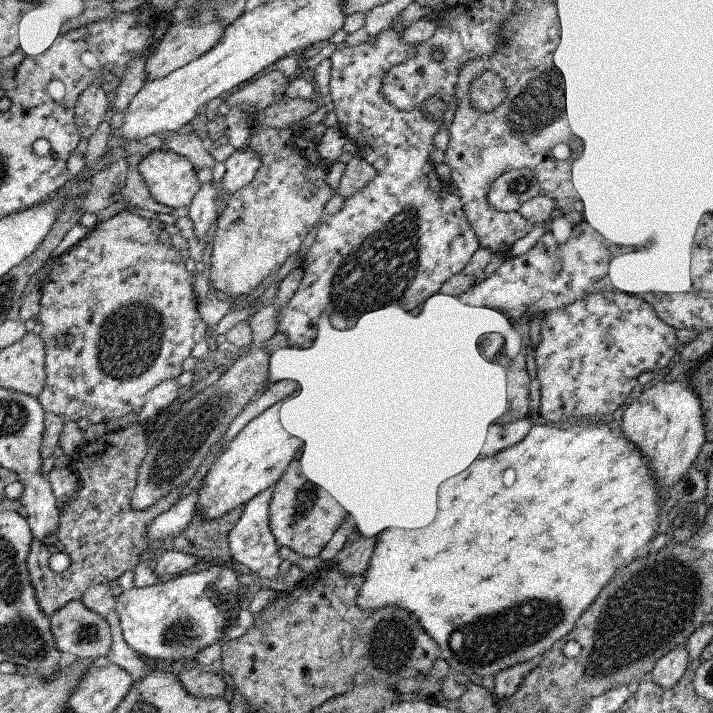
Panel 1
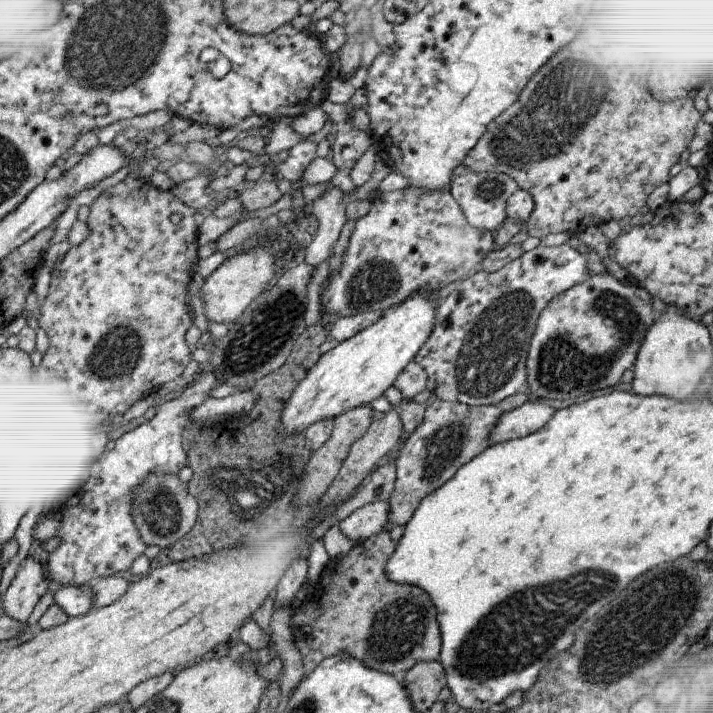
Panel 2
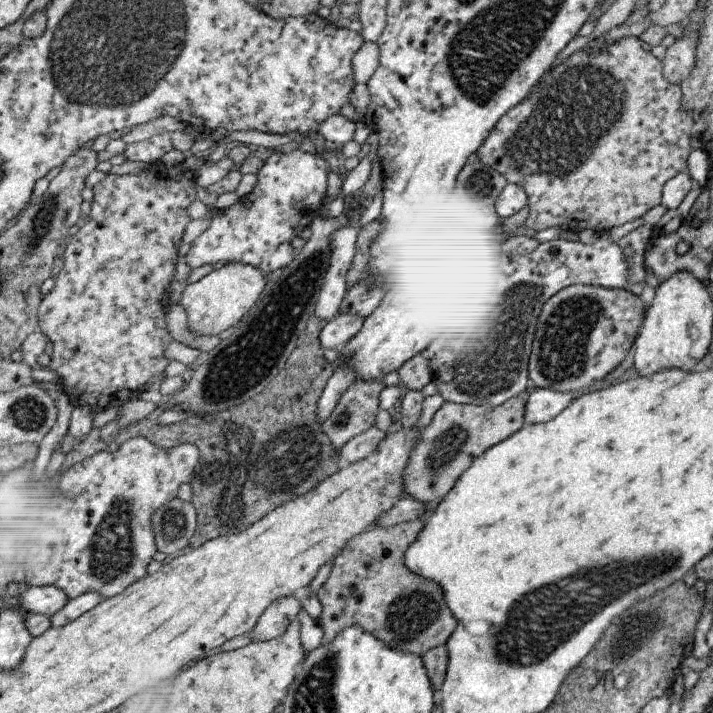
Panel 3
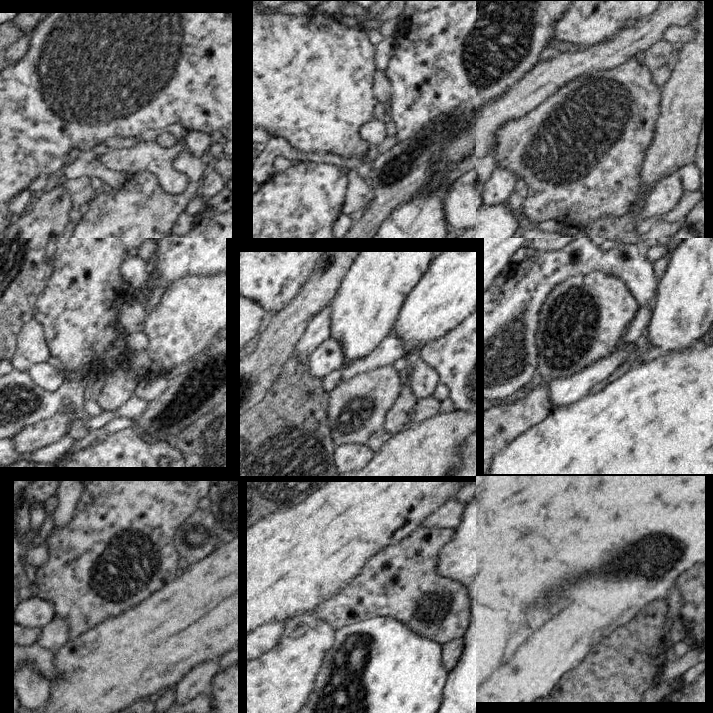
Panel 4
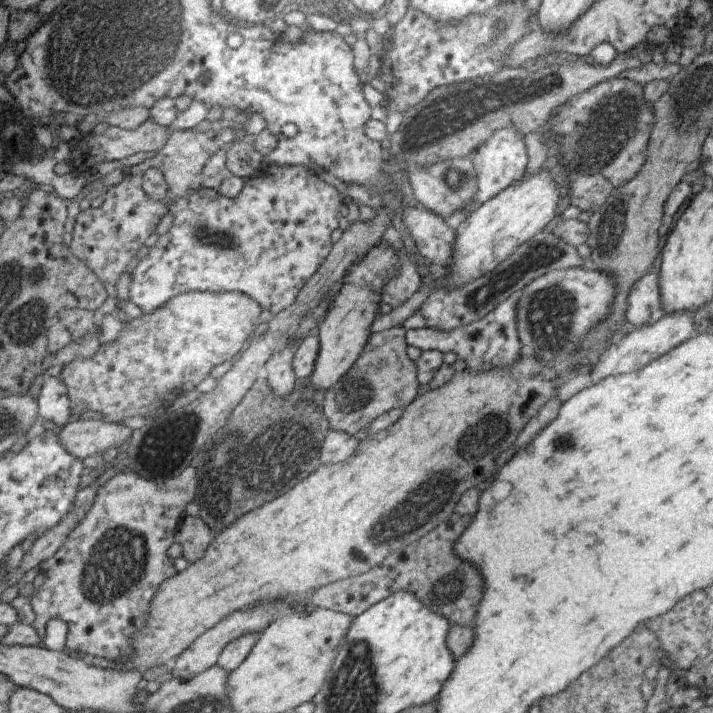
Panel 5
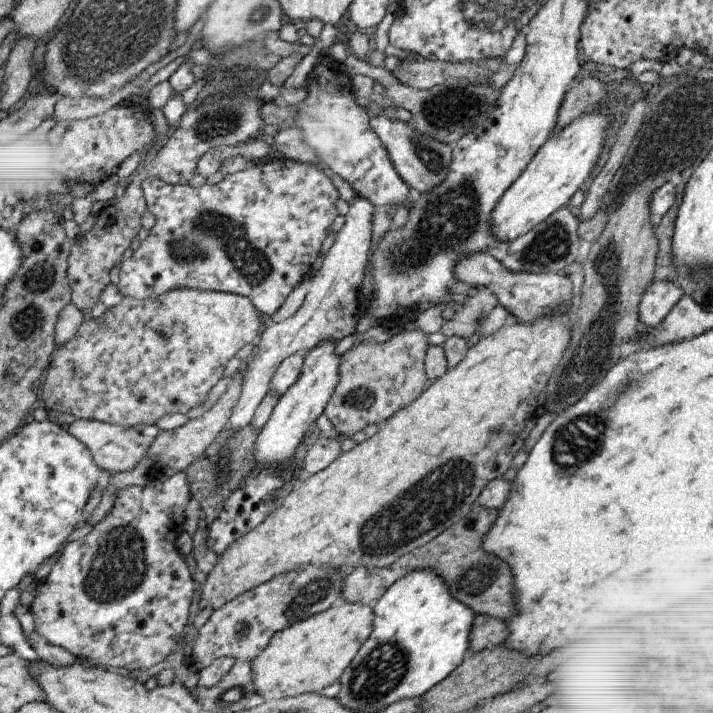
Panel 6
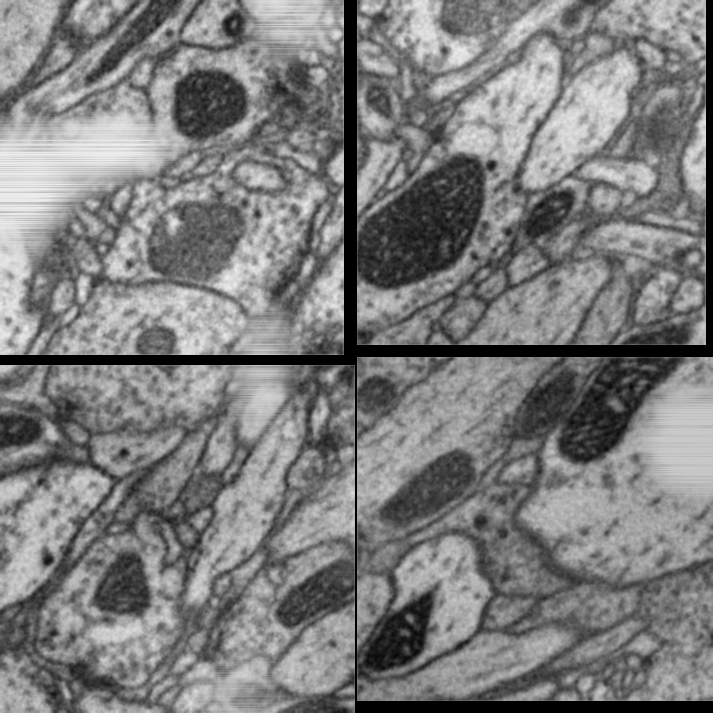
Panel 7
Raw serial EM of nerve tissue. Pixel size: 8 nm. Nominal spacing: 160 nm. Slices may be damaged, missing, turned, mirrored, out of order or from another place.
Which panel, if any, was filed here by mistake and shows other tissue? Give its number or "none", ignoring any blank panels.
none

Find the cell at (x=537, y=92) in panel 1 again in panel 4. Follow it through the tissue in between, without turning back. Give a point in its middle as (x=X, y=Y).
(x=581, y=152)

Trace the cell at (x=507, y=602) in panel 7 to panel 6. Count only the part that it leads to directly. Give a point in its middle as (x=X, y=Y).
(x=485, y=632)

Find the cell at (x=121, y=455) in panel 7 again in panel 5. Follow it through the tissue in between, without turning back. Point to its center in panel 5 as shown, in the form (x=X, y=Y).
(x=81, y=438)

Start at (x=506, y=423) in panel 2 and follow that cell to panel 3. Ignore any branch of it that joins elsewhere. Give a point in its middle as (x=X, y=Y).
(x=543, y=405)

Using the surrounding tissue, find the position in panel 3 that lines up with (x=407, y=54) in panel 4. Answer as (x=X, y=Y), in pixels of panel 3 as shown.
(x=392, y=54)

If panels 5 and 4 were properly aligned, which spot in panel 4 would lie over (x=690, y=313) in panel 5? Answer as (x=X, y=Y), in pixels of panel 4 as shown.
(x=698, y=311)

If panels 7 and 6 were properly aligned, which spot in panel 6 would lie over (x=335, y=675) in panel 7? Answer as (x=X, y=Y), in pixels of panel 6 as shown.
(x=337, y=667)

